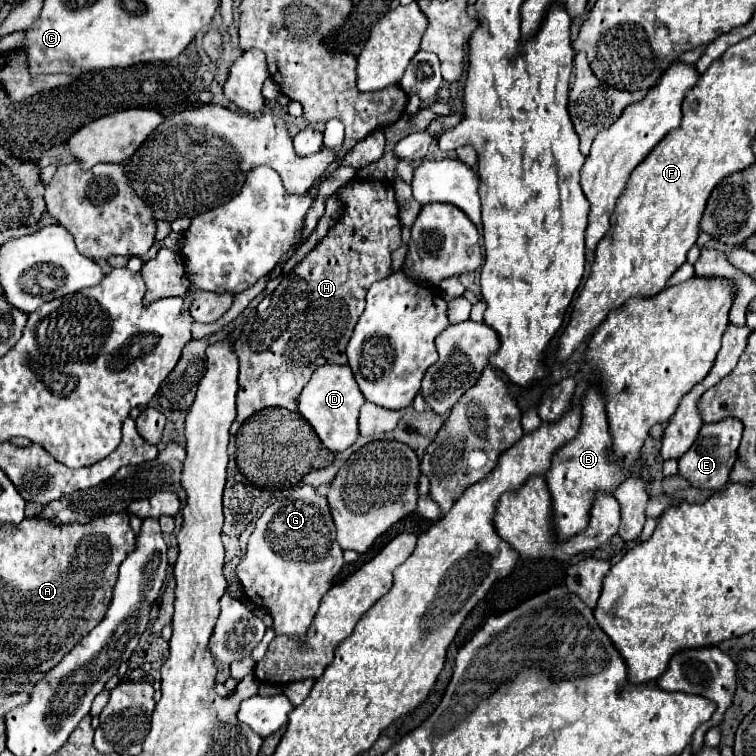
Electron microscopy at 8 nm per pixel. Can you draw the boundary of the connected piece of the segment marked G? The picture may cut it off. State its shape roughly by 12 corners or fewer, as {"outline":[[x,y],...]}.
{"outline":[[327,499],[271,503],[237,565],[275,635],[305,639],[343,567]]}

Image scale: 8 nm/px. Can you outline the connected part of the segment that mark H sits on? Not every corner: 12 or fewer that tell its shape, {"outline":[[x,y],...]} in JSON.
{"outline":[[391,183],[341,219],[235,341],[237,419],[283,407],[345,347],[401,245]]}

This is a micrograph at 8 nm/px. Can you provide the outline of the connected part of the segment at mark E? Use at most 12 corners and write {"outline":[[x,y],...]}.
{"outline":[[723,419],[701,427],[679,459],[693,487],[717,491],[729,481],[743,425]]}

